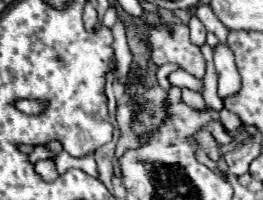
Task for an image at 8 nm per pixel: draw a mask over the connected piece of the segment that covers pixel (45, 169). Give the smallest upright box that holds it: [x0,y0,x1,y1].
[36,161,58,181]

